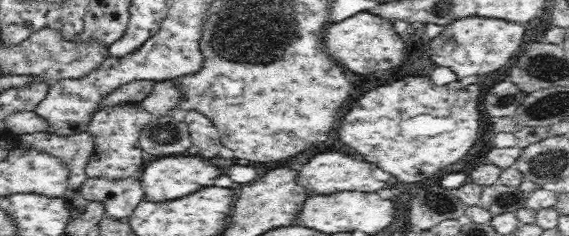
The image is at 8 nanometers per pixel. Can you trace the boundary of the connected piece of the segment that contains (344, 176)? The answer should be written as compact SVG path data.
M322 152L310 158L308 164L300 168L296 182L318 194L360 188L362 192L376 192L384 188L384 182L374 180L370 174L368 162L360 164L358 160L352 160L352 156L340 152Z

